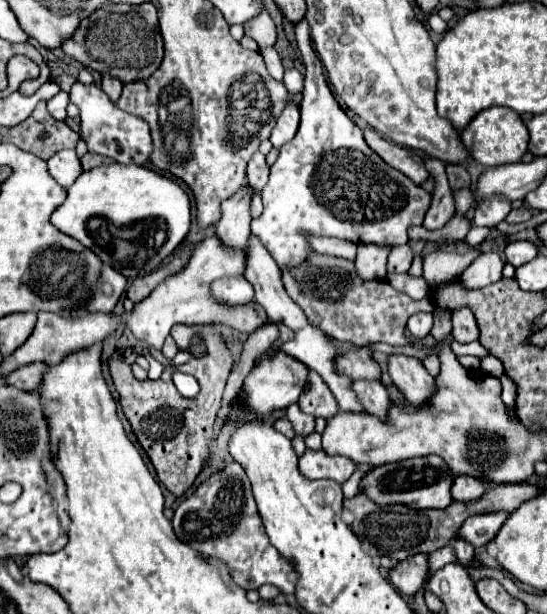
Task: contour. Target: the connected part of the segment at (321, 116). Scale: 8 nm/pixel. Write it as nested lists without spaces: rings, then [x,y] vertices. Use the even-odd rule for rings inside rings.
[[[302,19],[296,25],[296,41],[300,47],[300,53],[304,57],[304,93],[302,93],[302,105],[300,105],[300,129],[296,137],[286,143],[280,149],[278,161],[270,167],[270,181],[260,191],[264,211],[258,219],[252,221],[252,233],[260,237],[262,245],[270,251],[274,261],[280,269],[292,269],[302,265],[310,253],[312,247],[306,239],[306,235],[314,237],[336,237],[346,239],[356,245],[404,245],[408,243],[408,227],[422,225],[426,209],[432,201],[432,191],[426,191],[424,187],[416,185],[412,179],[408,179],[404,173],[396,171],[388,163],[384,163],[364,141],[360,127],[348,119],[348,115],[340,109],[334,95],[328,89],[322,63],[316,57],[310,41],[310,27],[306,19]]]

